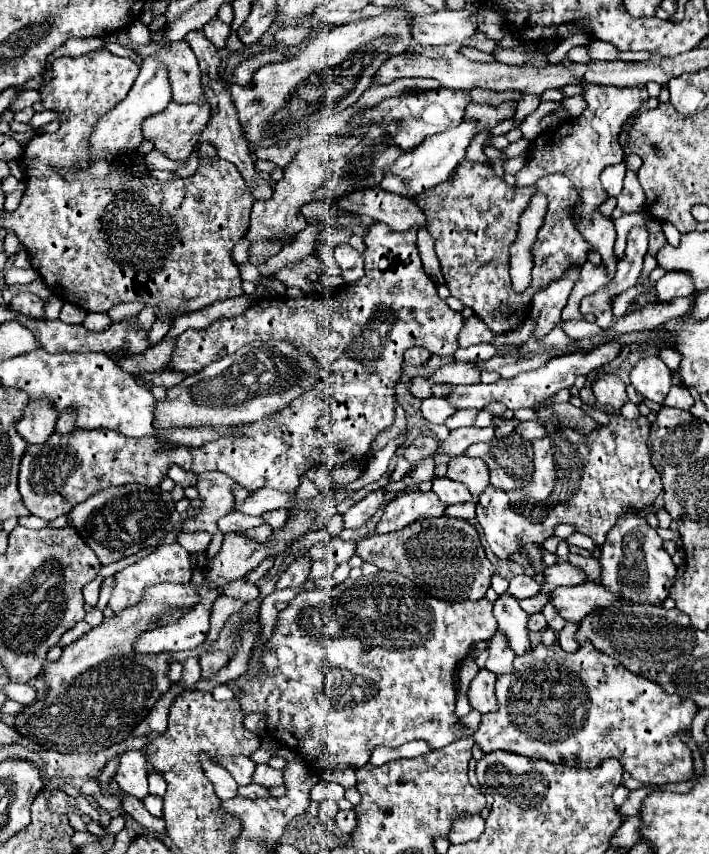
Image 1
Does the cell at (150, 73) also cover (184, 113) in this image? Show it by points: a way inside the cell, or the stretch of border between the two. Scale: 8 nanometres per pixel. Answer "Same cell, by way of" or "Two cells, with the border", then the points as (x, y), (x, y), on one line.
Two cells, with the border (144, 139), (142, 125), (144, 125), (145, 118), (161, 113), (169, 105), (169, 102), (173, 100)

